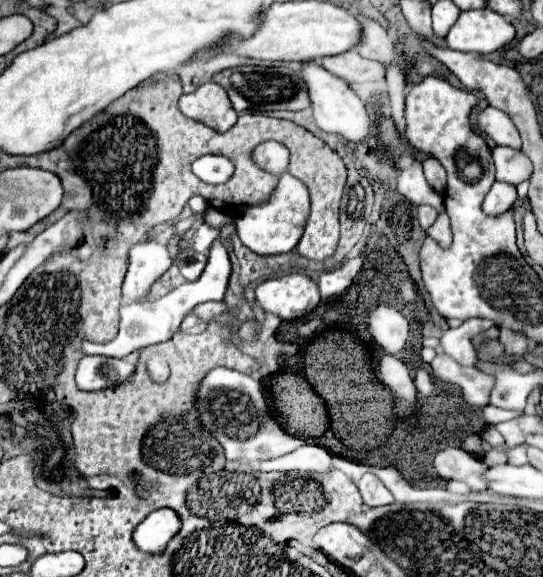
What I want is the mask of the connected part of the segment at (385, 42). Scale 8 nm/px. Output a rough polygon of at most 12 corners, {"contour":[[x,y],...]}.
{"contour":[[357,16],[361,40],[355,50],[389,64],[395,52],[387,30],[371,18]]}

